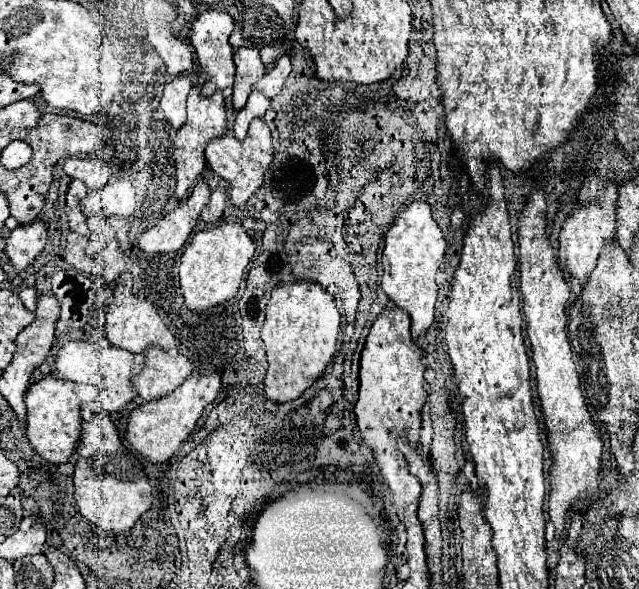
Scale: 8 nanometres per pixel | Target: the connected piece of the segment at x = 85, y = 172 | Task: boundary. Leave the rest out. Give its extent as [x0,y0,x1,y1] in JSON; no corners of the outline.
[64,158,112,190]

